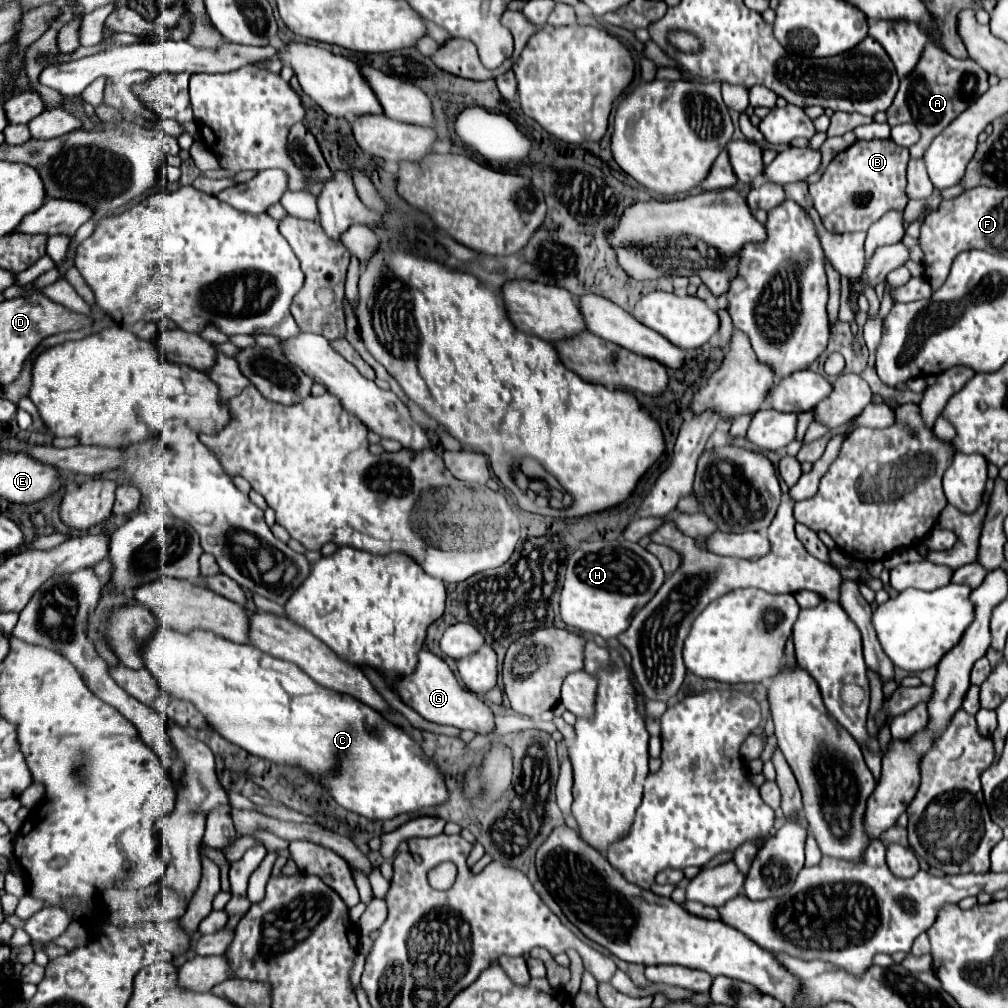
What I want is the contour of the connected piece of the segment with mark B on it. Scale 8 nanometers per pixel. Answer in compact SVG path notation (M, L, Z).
M856 140L850 148L838 152L826 166L822 178L810 184L814 208L820 214L826 230L868 232L868 228L890 210L904 210L906 194L906 164L908 148L892 144L892 140Z

